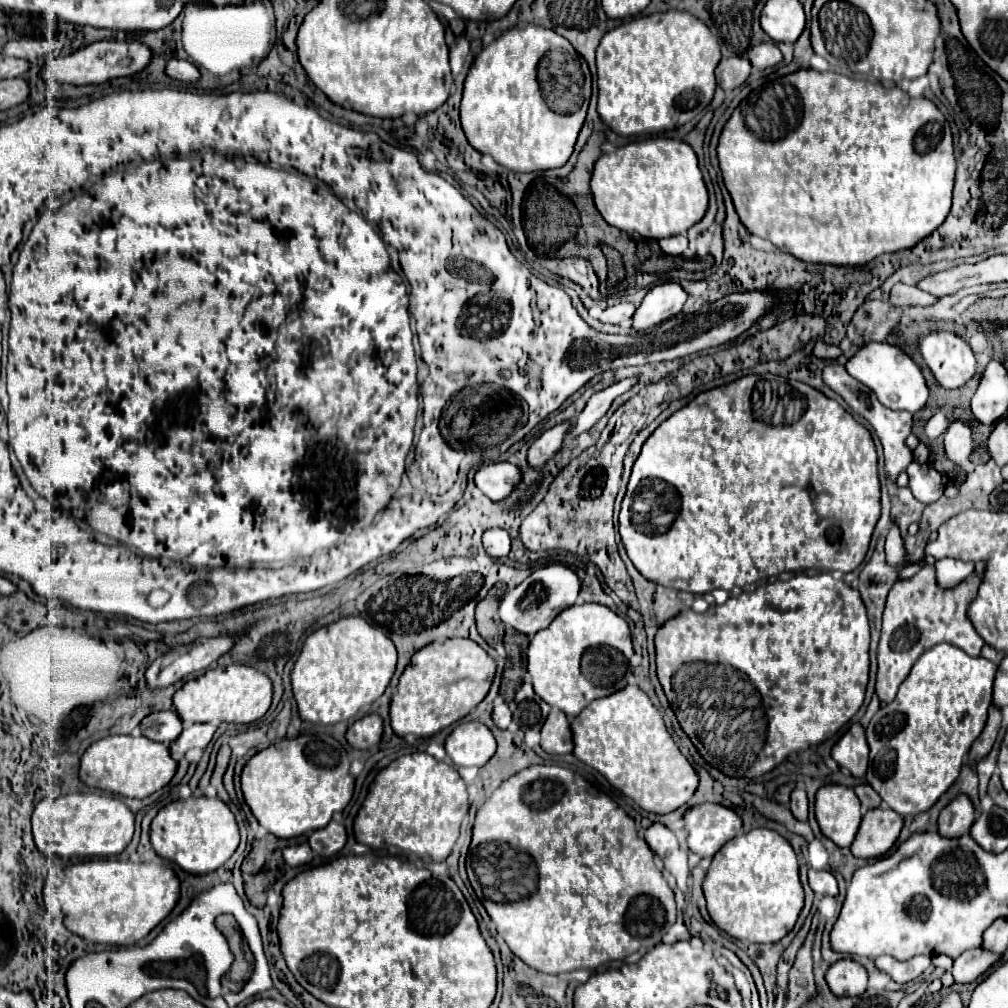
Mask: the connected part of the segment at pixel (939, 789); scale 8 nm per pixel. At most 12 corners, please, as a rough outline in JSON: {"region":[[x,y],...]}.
{"region":[[924,652],[866,728],[868,784],[920,814],[958,778],[996,664]]}

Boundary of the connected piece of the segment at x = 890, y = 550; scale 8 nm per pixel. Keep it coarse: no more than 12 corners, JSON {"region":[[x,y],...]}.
{"region":[[890,522],[886,558],[892,566],[904,562],[906,550],[896,522]]}

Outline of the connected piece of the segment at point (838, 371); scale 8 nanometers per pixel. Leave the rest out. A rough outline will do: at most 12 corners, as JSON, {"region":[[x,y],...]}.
{"region":[[826,364],[826,386],[866,418],[882,442],[886,476],[914,460],[912,414],[894,412],[842,364]]}

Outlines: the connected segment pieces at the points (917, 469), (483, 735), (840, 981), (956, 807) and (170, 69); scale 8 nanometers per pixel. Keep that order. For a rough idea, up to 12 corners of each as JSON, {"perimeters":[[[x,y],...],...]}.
{"perimeters":[[[914,460],[906,474],[916,500],[932,504],[944,494],[942,476]],[[462,722],[446,738],[456,766],[484,766],[496,740],[482,722]],[[846,958],[826,972],[828,988],[838,998],[866,990],[868,974]],[[960,794],[940,812],[938,834],[958,838],[974,822],[974,806]],[[172,58],[166,62],[166,74],[174,80],[194,82],[198,68],[188,60]]]}

